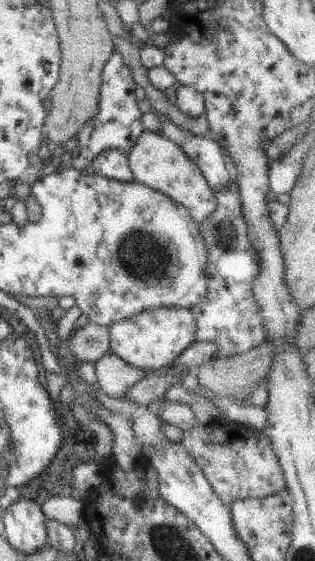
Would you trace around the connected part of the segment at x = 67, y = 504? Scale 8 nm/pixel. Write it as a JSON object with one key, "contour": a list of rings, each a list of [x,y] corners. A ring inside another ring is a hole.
{"contour":[[[50,496],[42,503],[42,512],[48,520],[54,519],[67,526],[78,526],[87,529],[83,518],[85,501],[70,497]]]}

